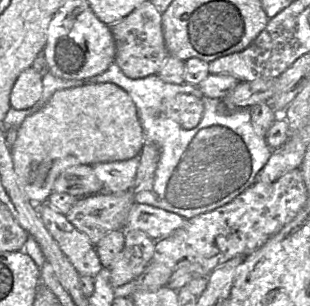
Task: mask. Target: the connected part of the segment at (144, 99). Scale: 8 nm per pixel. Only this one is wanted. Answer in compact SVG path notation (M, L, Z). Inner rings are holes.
M115 62L103 73L85 79L85 85L101 83L115 84L128 93L136 106L145 143L156 145L160 151L153 187L151 190L144 190L135 195L135 202L138 204L148 204L190 219L231 202L256 182L258 174L271 157L273 150L267 144L266 137L258 135L253 128L250 109L235 109L230 113L221 114L218 111L224 109L224 106L227 108L224 101L205 96L197 86L188 83L180 85L167 83L158 75L131 79ZM181 93L195 95L202 100L204 106L200 123L191 130L182 128L162 111L162 104L165 100Z

